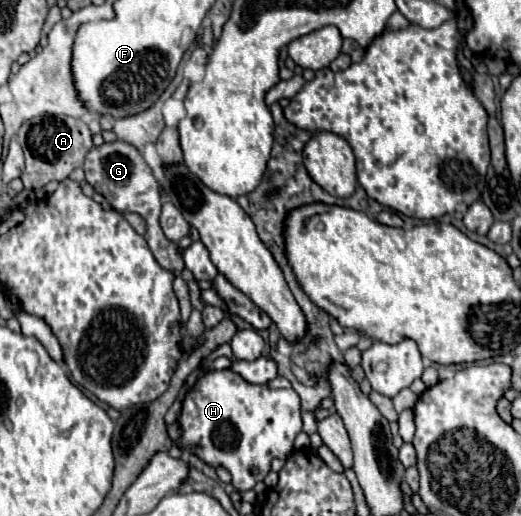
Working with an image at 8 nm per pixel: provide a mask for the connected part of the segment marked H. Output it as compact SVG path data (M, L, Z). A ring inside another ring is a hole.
M207 370L197 384L191 388L191 392L183 400L183 410L179 414L179 428L181 436L175 440L175 444L181 450L193 452L197 458L201 458L211 468L223 466L231 474L231 484L235 490L251 490L255 482L263 480L267 472L271 470L273 458L289 458L293 452L293 442L297 434L301 432L301 402L299 394L291 388L269 388L269 386L255 386L245 382L241 376L237 376L231 370ZM257 468L259 472L253 474L251 470Z

